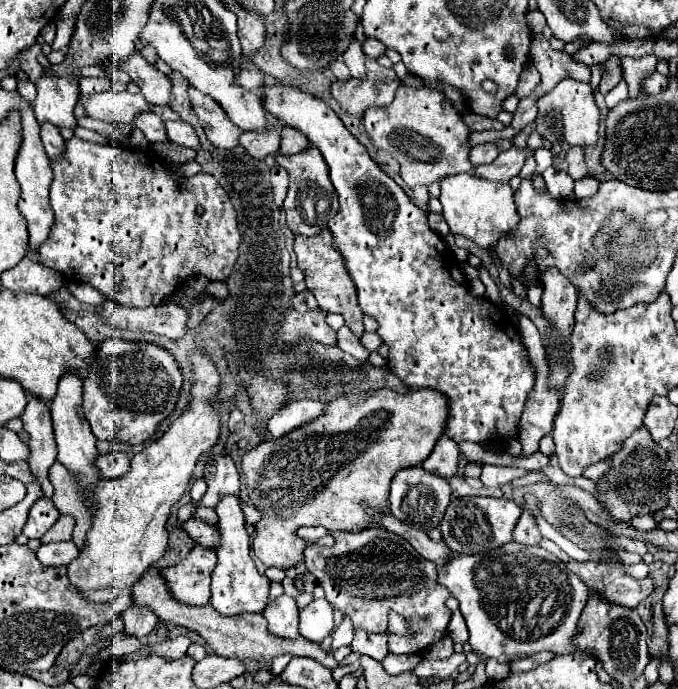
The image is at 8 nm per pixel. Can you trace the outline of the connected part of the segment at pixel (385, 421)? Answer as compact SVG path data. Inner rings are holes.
M368 390L364 394L348 394L348 396L340 396L332 402L328 402L324 406L324 414L318 416L316 420L298 426L296 430L292 430L290 434L284 434L280 438L272 438L272 440L264 440L260 442L256 448L248 450L242 456L242 472L244 472L244 480L246 480L246 488L248 488L248 500L250 504L260 512L260 520L254 524L254 536L252 536L252 550L254 554L260 558L260 562L270 568L282 568L288 570L292 566L296 566L298 562L304 560L304 548L306 542L300 540L296 536L296 530L300 526L324 526L328 532L340 530L340 532L362 532L374 526L374 518L366 512L368 508L376 510L376 512L384 512L388 510L388 490L390 490L390 482L392 476L402 470L402 468L412 468L412 466L420 466L424 462L424 458L428 458L428 454L432 452L438 436L444 430L444 422L446 422L446 402L444 398L440 398L440 394L436 394L436 390L414 390L414 394L396 394L392 390Z

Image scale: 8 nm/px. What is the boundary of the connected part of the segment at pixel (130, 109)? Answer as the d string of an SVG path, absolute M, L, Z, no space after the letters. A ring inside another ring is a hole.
M100 92L82 96L82 104L86 108L86 114L90 118L106 120L110 124L132 124L134 116L148 110L148 102L142 94L130 94L130 92Z

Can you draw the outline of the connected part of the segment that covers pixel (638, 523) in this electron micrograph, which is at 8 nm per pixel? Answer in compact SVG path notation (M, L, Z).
M640 514L640 516L634 516L632 522L630 522L636 530L654 530L656 528L656 522L652 518L652 514Z

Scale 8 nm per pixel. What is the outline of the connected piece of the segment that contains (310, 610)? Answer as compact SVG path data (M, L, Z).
M318 598L300 610L300 634L310 642L320 644L330 634L332 624L332 606L326 598Z

